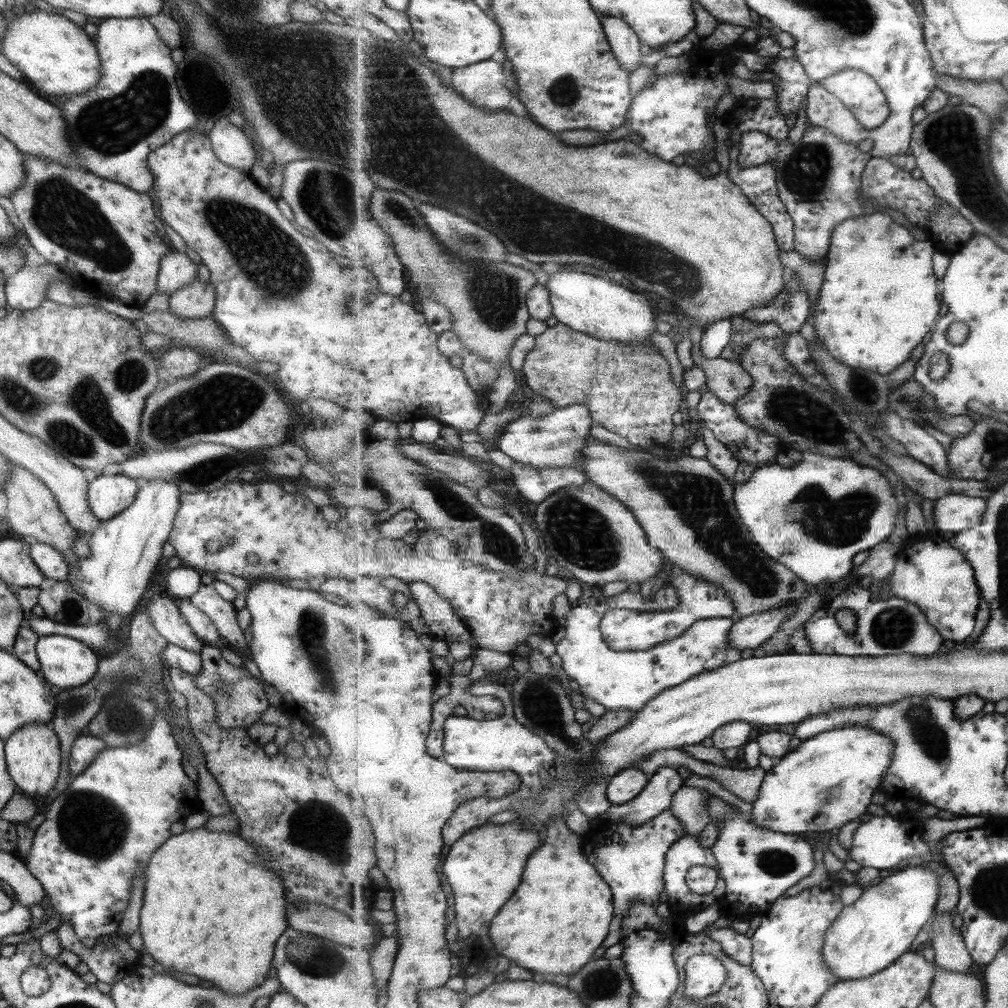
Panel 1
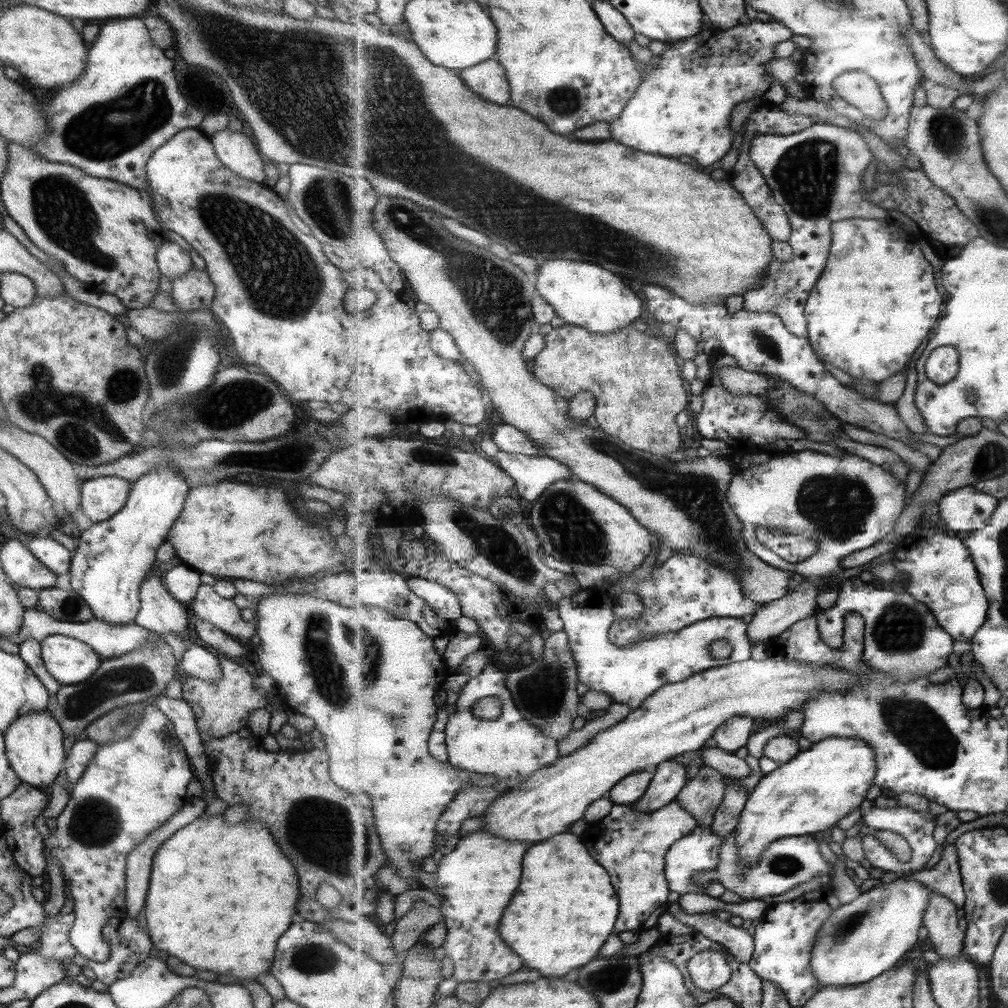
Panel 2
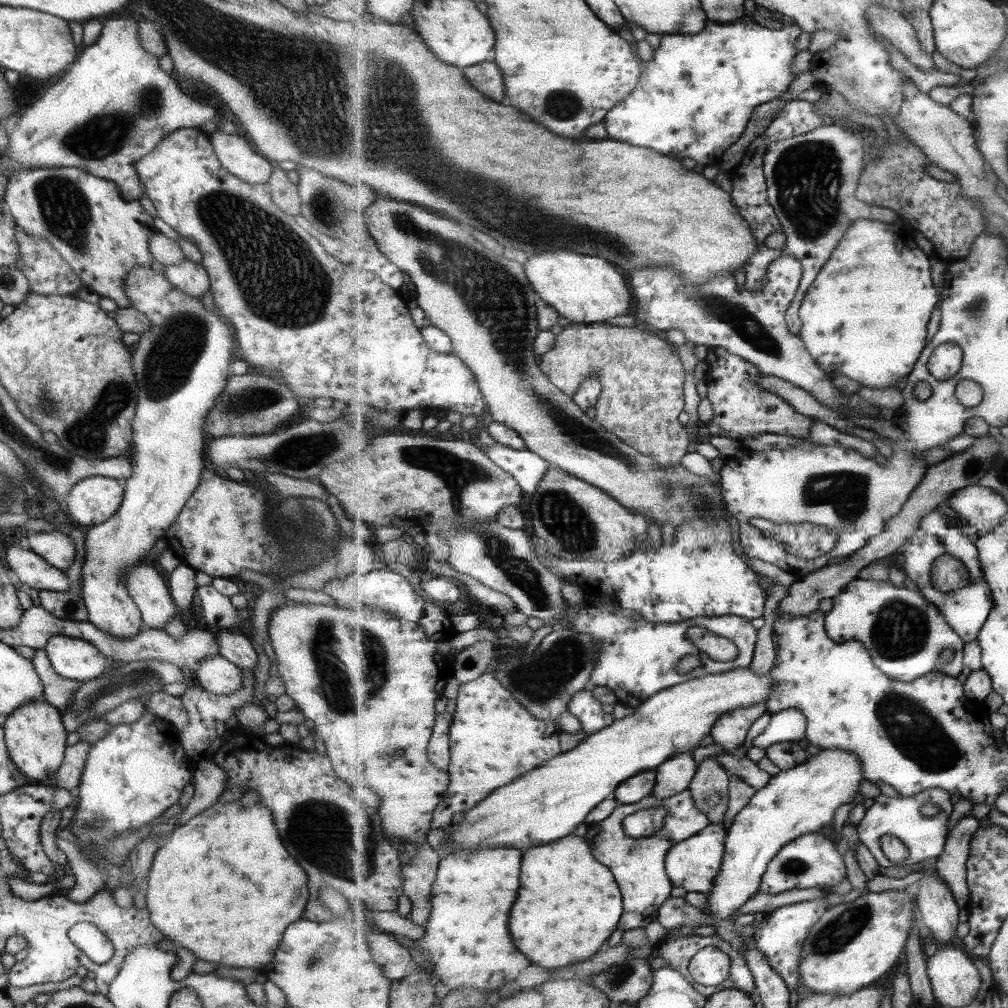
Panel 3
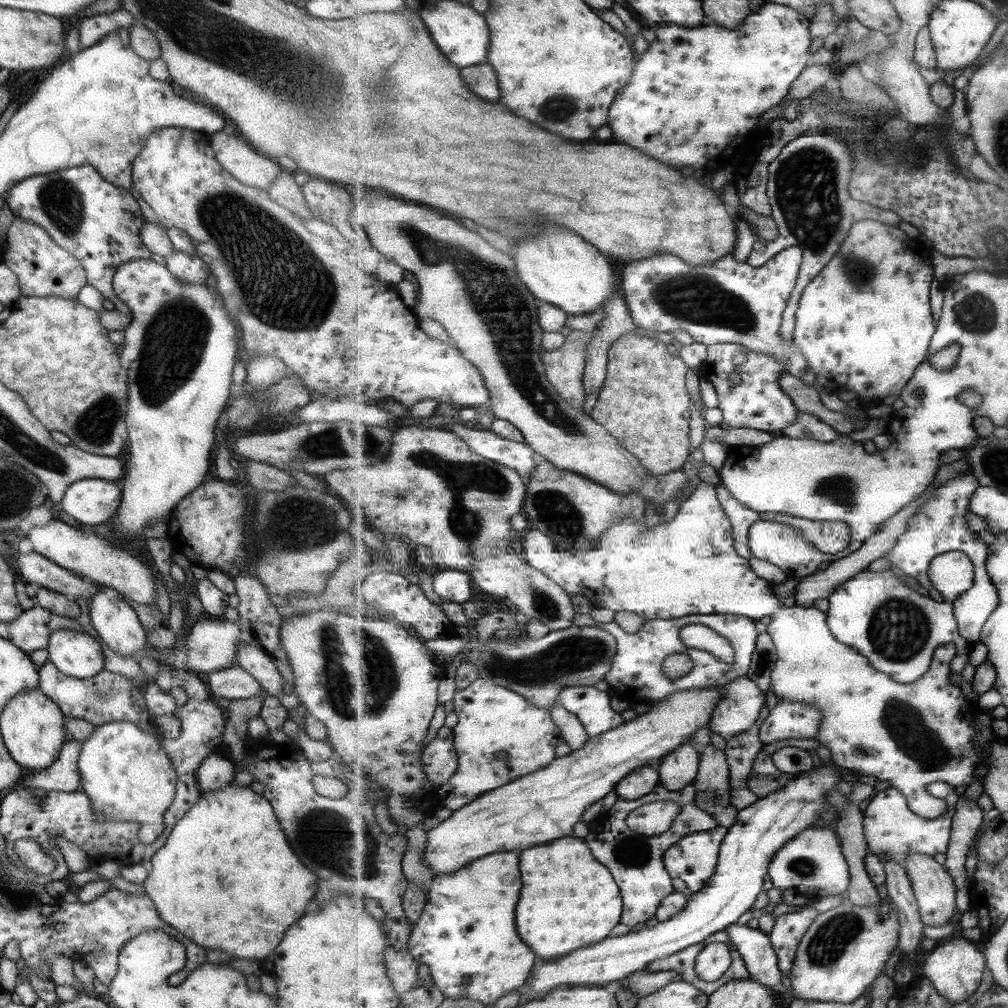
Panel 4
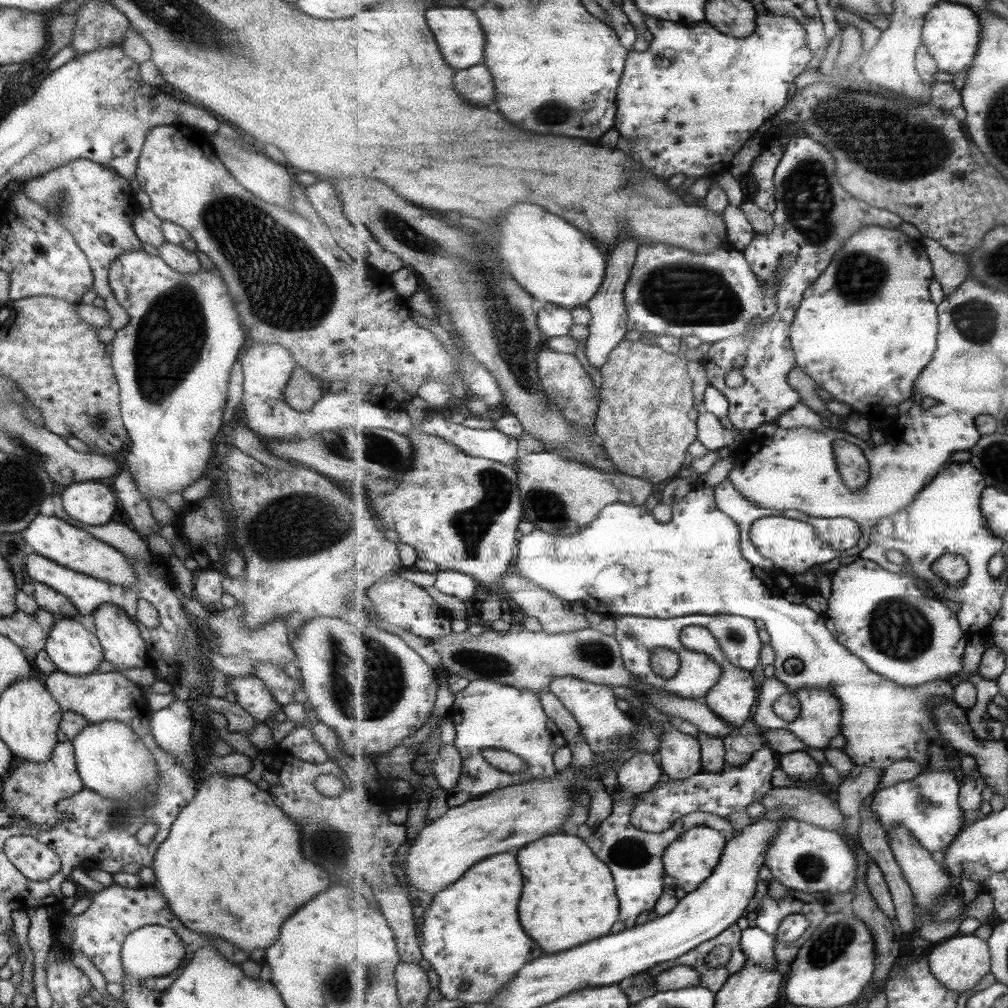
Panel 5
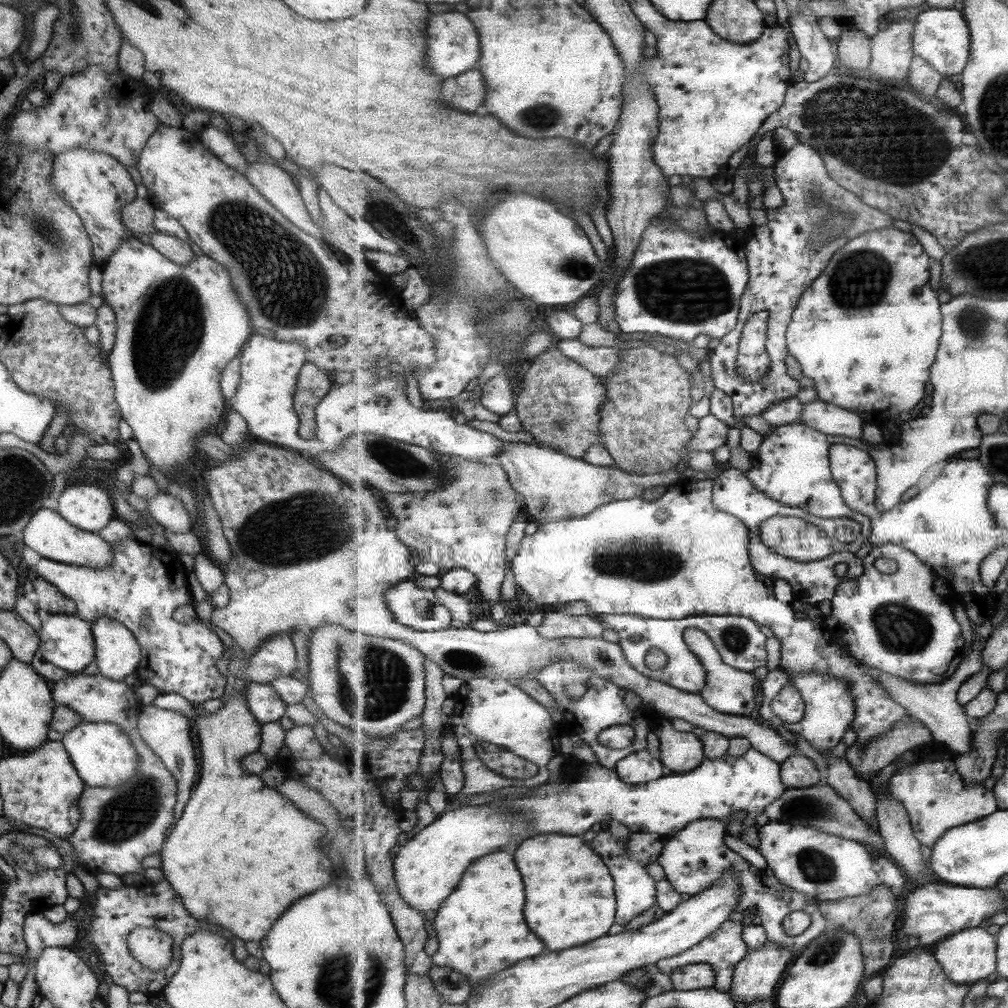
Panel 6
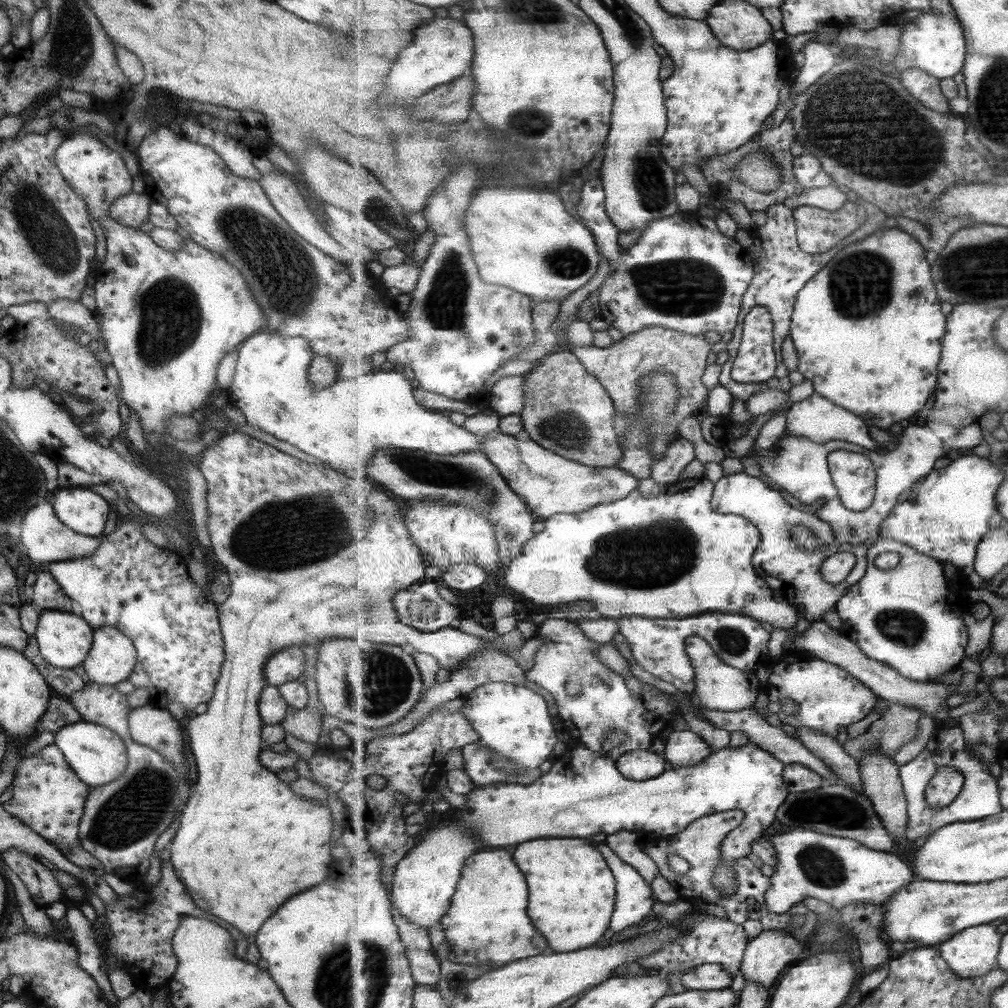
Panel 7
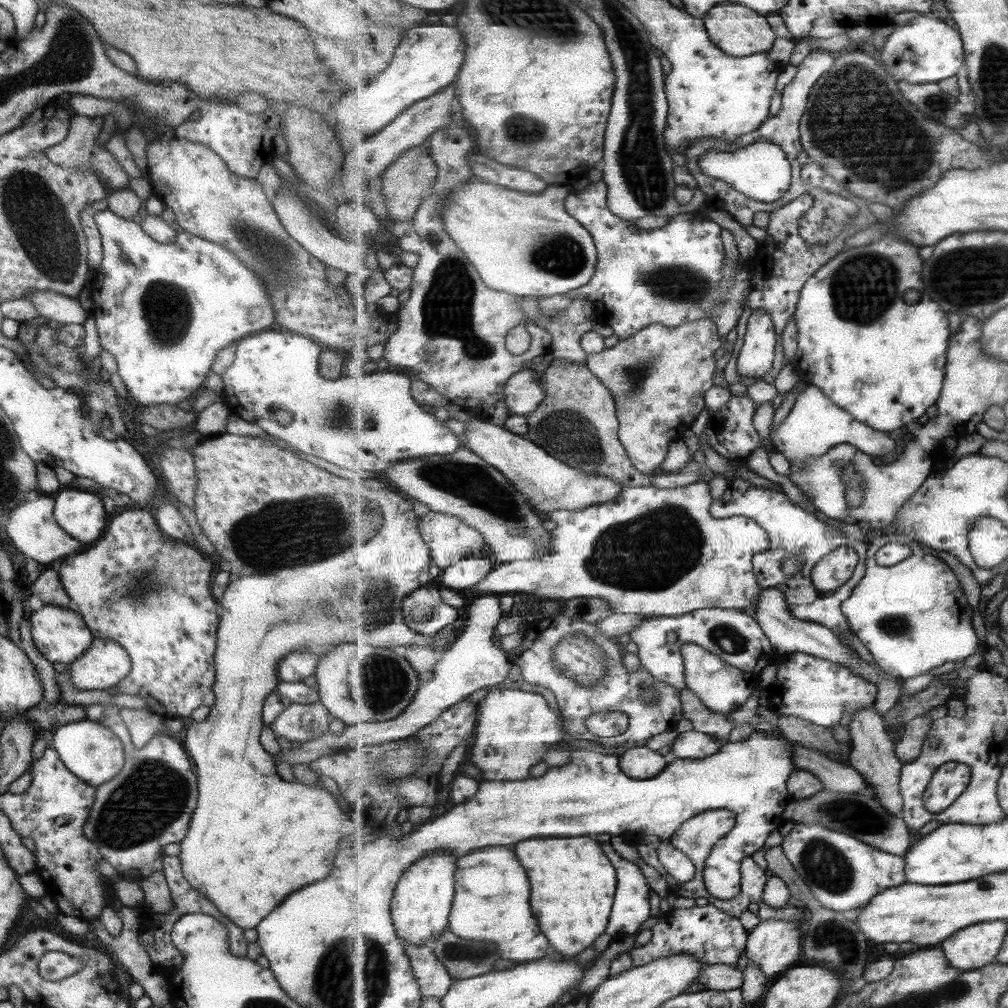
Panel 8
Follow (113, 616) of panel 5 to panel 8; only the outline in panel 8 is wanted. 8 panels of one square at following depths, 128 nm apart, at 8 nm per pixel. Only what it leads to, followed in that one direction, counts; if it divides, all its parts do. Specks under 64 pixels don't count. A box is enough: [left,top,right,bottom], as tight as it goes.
[69,637,129,690]

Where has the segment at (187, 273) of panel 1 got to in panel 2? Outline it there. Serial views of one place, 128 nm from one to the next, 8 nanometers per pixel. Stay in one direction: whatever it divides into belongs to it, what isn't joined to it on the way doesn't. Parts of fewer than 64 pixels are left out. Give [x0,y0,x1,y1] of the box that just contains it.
[155,239,193,282]

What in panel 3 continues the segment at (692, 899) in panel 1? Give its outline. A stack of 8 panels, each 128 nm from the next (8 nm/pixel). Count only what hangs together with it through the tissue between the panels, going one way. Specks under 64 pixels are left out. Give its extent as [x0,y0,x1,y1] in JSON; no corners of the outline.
[666,823,728,896]

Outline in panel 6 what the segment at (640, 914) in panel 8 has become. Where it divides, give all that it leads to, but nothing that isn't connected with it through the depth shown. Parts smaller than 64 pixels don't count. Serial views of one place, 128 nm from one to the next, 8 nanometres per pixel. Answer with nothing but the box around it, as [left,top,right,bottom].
[591,827,679,925]

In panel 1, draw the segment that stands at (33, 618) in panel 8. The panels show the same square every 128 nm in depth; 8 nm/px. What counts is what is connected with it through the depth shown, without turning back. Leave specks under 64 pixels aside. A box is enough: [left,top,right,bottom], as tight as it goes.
[35,636,97,689]

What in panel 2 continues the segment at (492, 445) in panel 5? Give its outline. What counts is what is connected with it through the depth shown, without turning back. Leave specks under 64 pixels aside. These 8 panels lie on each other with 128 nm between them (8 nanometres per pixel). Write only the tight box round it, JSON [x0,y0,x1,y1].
[494,451,574,502]

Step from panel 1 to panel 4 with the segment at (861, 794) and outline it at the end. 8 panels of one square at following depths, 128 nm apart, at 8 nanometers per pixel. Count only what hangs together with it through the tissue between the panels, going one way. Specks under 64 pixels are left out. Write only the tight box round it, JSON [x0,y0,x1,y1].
[525,761,851,1002]

